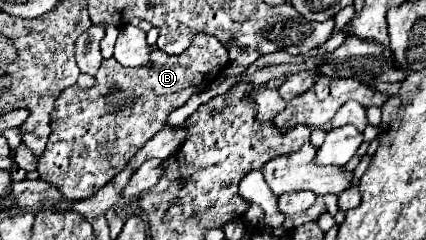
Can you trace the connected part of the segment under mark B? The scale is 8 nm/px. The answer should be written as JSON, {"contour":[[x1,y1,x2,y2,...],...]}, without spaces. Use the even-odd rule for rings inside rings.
{"contour":[[203,32,195,34,193,44,179,56,169,56,163,50,153,50,151,56,153,56,151,62,139,68,125,68,115,58,103,60,99,72,95,74,95,84,91,88,69,86,63,94,59,94,55,110,51,114,51,136,47,148,37,158,37,172,41,180,57,186,67,200,91,198,93,190,99,190,115,174,119,174,127,166,127,162,135,156,135,152,141,150,165,126,167,116,175,108,181,108,191,98,193,92,201,92,213,80,217,80,219,72,229,62,229,52,225,50,225,46,221,46,217,38,207,36],[107,104,127,104,127,106,123,106,117,112,111,112]]}

